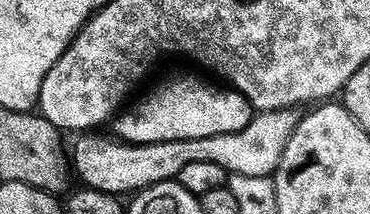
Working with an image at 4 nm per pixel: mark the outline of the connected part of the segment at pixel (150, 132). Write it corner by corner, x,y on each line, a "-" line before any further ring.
173,79
170,83
163,84
158,91
151,92
142,103
134,102
116,116
116,138
127,143
154,143
211,137
215,133
235,133
243,129
254,117
253,106
235,89
225,85
217,86
221,87
212,87
201,79

